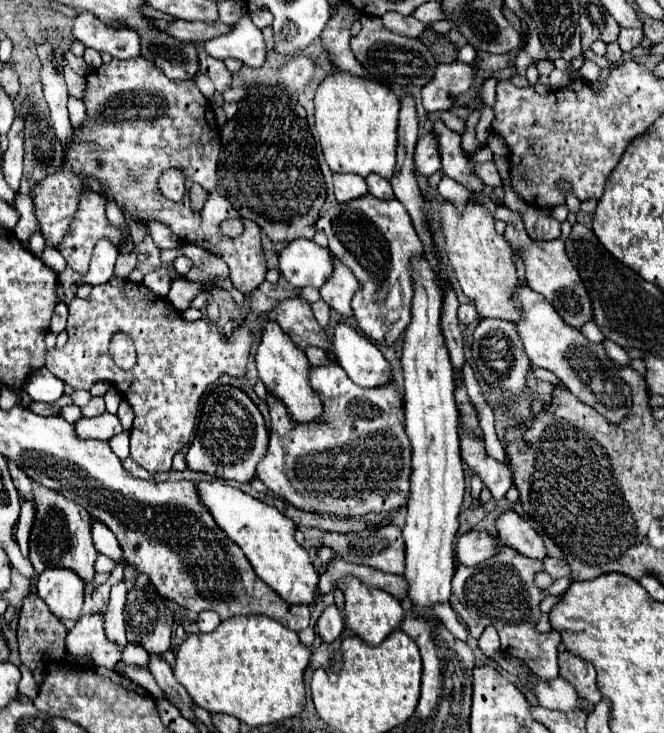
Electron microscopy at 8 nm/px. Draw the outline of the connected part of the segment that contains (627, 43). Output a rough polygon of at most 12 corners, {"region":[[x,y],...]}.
{"region":[[621,28],[619,42],[623,52],[639,46],[641,30]]}

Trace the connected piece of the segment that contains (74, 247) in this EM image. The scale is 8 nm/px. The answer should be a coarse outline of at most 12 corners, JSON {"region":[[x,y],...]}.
{"region":[[83,194],[59,252],[91,252],[121,232],[105,218],[105,200]]}

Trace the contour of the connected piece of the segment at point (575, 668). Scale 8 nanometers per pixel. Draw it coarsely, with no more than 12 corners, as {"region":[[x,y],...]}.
{"region":[[569,652],[559,654],[559,676],[593,706],[603,698],[595,668]]}

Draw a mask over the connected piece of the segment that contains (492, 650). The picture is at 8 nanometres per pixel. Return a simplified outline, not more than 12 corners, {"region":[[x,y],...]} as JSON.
{"region":[[493,626],[479,638],[479,650],[487,658],[499,652],[499,636]]}

